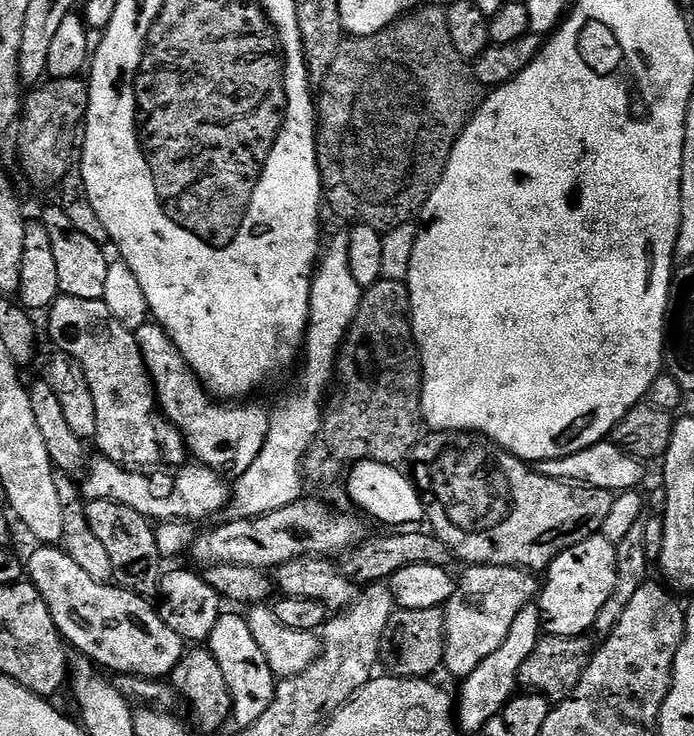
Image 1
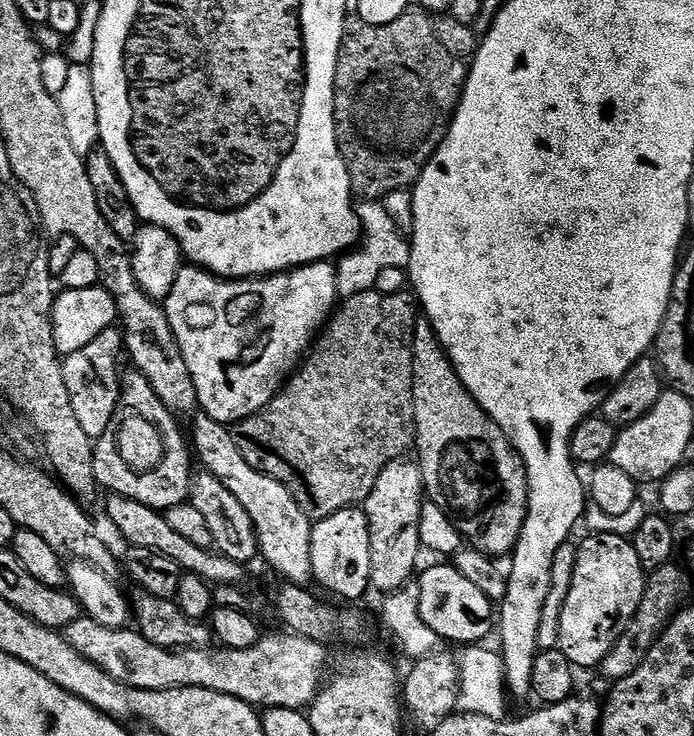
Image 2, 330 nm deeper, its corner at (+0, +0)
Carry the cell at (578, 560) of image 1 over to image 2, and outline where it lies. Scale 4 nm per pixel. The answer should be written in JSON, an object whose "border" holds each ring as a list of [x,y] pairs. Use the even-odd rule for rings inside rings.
{"border":[[[609,532],[585,537],[584,541],[579,541],[574,578],[562,606],[559,647],[577,669],[595,669],[630,626],[642,602],[646,570],[642,562],[638,562],[638,550],[634,550],[629,537]]]}

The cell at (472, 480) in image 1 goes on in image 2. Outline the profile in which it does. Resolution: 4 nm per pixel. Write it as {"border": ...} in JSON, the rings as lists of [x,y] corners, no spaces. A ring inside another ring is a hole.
{"border":[[[427,318],[417,319],[414,334],[414,422],[416,423],[415,455],[424,479],[427,499],[452,519],[461,537],[485,556],[507,557],[520,540],[528,517],[528,472],[508,435],[482,410],[466,390],[453,366],[448,351],[436,337]]]}

